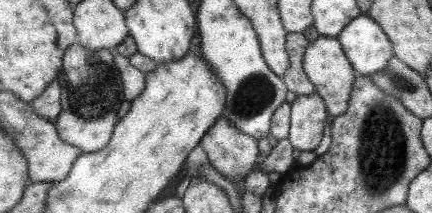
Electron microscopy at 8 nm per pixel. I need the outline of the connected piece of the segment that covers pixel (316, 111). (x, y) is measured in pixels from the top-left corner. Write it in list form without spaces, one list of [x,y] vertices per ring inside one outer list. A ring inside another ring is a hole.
[[[317,93],[297,95],[290,104],[290,143],[301,152],[314,151],[321,142],[327,113]]]

